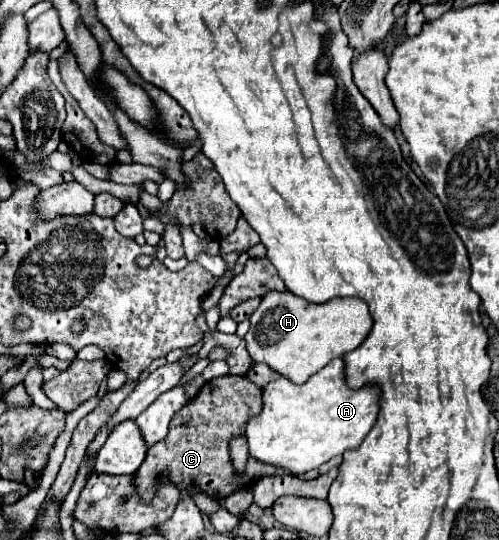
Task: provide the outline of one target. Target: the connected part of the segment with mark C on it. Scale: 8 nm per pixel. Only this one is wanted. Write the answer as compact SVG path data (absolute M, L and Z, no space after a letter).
M224 375L206 381L204 389L200 389L194 399L190 399L178 413L174 413L166 439L148 449L146 459L140 465L138 477L134 481L140 497L144 497L144 501L152 499L158 485L156 479L164 467L170 469L170 479L178 485L182 497L188 497L188 487L198 485L206 495L222 499L228 497L234 489L242 485L252 485L264 475L280 475L280 469L274 469L272 465L262 465L256 459L248 459L244 475L236 475L232 471L228 441L232 435L244 435L246 421L252 415L260 413L260 405L260 389L246 377Z

